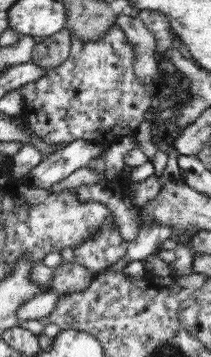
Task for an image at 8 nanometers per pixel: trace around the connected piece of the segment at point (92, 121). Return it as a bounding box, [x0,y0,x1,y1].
[19,23,154,144]

